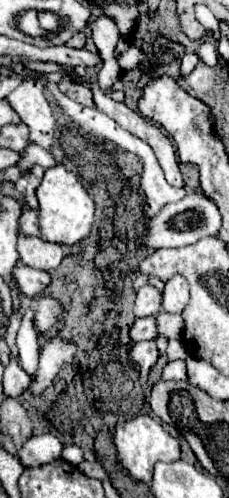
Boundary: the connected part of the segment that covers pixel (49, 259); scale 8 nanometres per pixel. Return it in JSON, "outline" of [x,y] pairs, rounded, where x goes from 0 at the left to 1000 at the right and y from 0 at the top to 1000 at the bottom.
{"outline":[[[79,466],[79,510],[114,534],[166,542],[236,542],[279,518],[271,494],[192,486],[157,474],[114,474],[96,466]]]}

